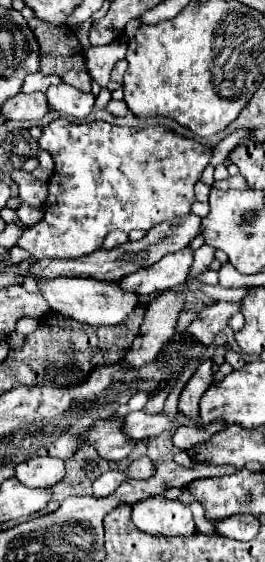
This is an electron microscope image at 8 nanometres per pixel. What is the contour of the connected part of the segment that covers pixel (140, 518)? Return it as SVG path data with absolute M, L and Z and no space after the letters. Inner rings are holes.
M147 497L147 501L139 501L139 505L133 507L133 523L143 533L163 537L189 537L197 531L191 509L181 501L169 501L165 497Z

